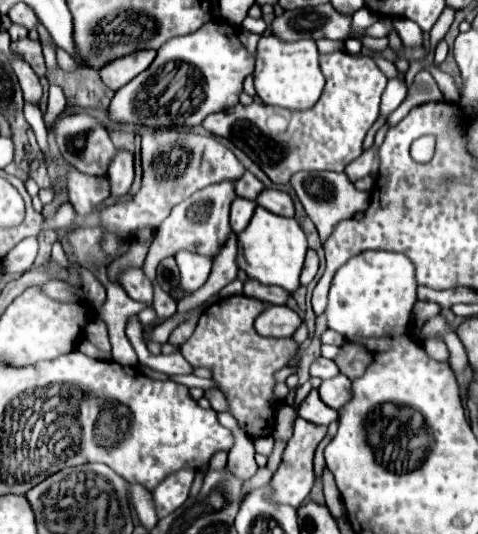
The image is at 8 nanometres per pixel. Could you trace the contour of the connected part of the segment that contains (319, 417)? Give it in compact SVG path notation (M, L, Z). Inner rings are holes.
M310 390L310 394L308 394L308 396L304 398L304 402L300 404L298 414L300 414L304 420L312 422L312 424L324 424L324 426L330 426L332 422L338 420L338 412L332 410L332 408L328 408L328 406L320 400L318 390Z

